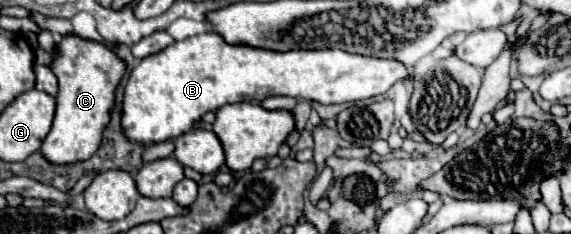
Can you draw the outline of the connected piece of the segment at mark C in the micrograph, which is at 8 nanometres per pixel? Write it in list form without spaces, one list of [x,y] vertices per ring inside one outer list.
[[[63,36],[51,70],[59,78],[59,94],[53,126],[41,144],[41,154],[51,164],[83,162],[99,148],[103,128],[109,122],[109,108],[113,106],[115,88],[125,72],[125,64],[117,58],[115,50],[109,50],[101,42],[83,40],[79,36]]]

